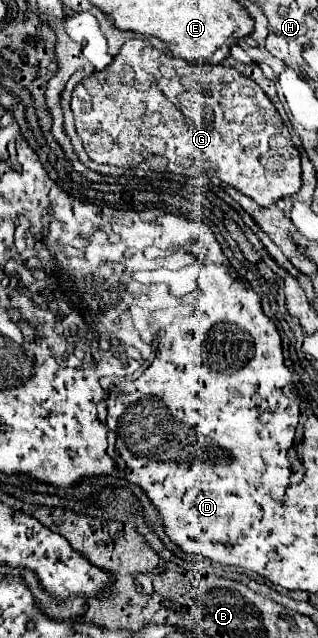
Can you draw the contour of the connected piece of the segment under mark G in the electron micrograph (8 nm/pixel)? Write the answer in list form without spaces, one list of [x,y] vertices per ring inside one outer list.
[[[128,39],[120,53],[114,57],[112,65],[108,65],[104,71],[96,71],[90,77],[82,79],[76,89],[72,91],[72,99],[70,99],[70,107],[74,113],[74,125],[78,131],[78,137],[82,141],[84,151],[88,153],[88,157],[96,163],[104,163],[104,165],[116,165],[122,169],[144,169],[144,171],[166,171],[166,173],[178,173],[178,175],[186,175],[186,177],[216,177],[222,183],[238,189],[240,193],[244,193],[246,197],[254,199],[258,205],[268,207],[284,197],[292,197],[298,193],[300,189],[300,155],[298,149],[292,145],[288,127],[282,123],[274,103],[266,97],[266,93],[248,77],[244,77],[242,73],[238,73],[234,67],[226,67],[226,65],[202,65],[202,63],[188,63],[182,59],[176,59],[172,55],[166,55],[158,49],[154,49],[146,39]]]

